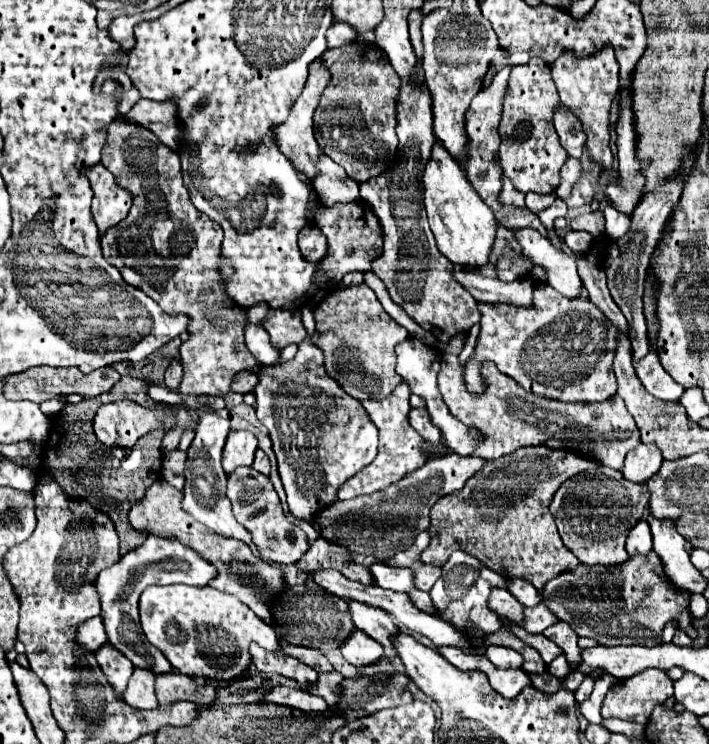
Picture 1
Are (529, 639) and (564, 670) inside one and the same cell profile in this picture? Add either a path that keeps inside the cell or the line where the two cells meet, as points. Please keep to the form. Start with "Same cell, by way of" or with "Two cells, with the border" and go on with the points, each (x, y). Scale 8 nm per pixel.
Two cells, with the border (548, 665), (551, 665), (553, 663), (553, 660), (555, 660), (555, 658), (558, 658), (562, 653)

